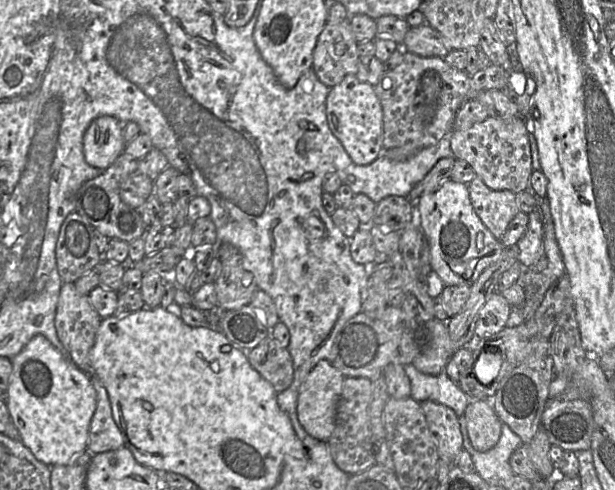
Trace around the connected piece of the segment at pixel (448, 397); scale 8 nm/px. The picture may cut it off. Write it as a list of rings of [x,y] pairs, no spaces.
[[[413,363],[405,365],[411,383],[411,397],[419,403],[432,400],[452,408],[458,417],[464,415],[470,399],[444,371],[429,375],[419,371]]]

